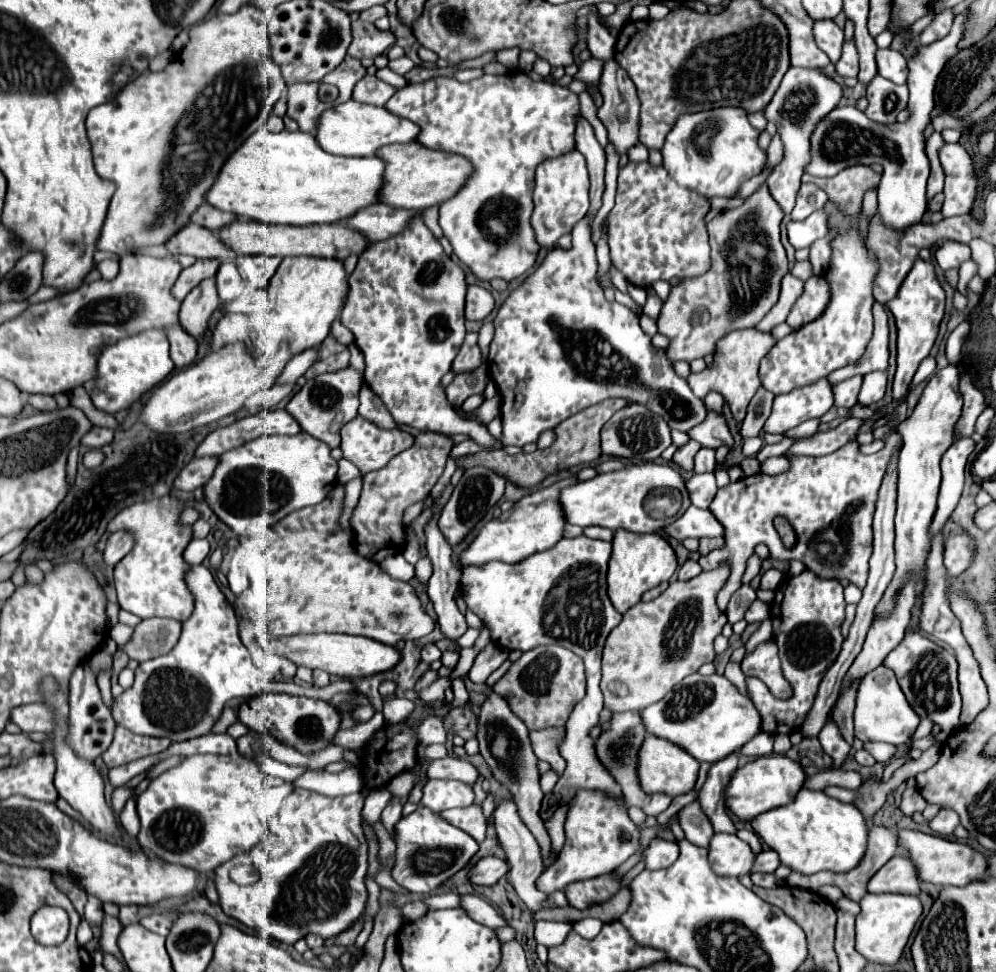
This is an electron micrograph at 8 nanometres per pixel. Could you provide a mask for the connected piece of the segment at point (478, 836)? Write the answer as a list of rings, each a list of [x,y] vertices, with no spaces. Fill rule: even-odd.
[[[478,805],[462,807],[462,809],[448,809],[442,811],[442,817],[450,821],[454,827],[466,831],[470,837],[474,837],[478,843],[486,837],[486,817]]]

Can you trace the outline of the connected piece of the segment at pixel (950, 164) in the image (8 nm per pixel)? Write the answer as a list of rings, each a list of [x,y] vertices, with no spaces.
[[[946,143],[940,151],[940,161],[946,173],[944,209],[950,213],[954,211],[954,217],[968,215],[974,207],[980,185],[980,175],[974,169],[972,157],[962,145]]]

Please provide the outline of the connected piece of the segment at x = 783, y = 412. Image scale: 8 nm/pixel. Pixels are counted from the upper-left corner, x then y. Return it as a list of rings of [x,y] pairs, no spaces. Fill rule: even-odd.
[[[824,377],[806,387],[778,395],[764,423],[766,433],[784,433],[802,421],[822,417],[834,405],[832,383]]]

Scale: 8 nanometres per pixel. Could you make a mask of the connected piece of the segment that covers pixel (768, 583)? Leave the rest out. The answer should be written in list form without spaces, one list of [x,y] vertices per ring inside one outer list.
[[[770,567],[770,569],[762,575],[762,583],[760,583],[760,587],[762,587],[762,589],[776,589],[776,585],[780,585],[782,579],[784,579],[782,571]]]

